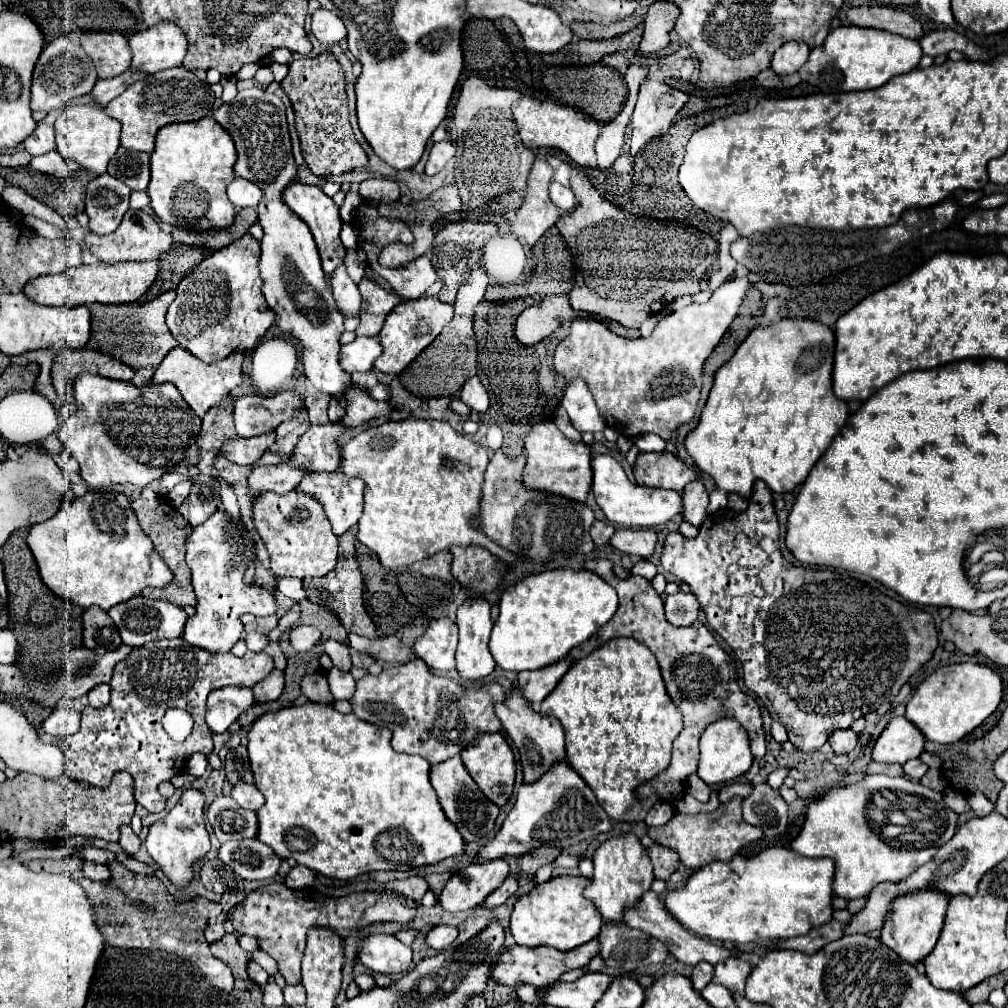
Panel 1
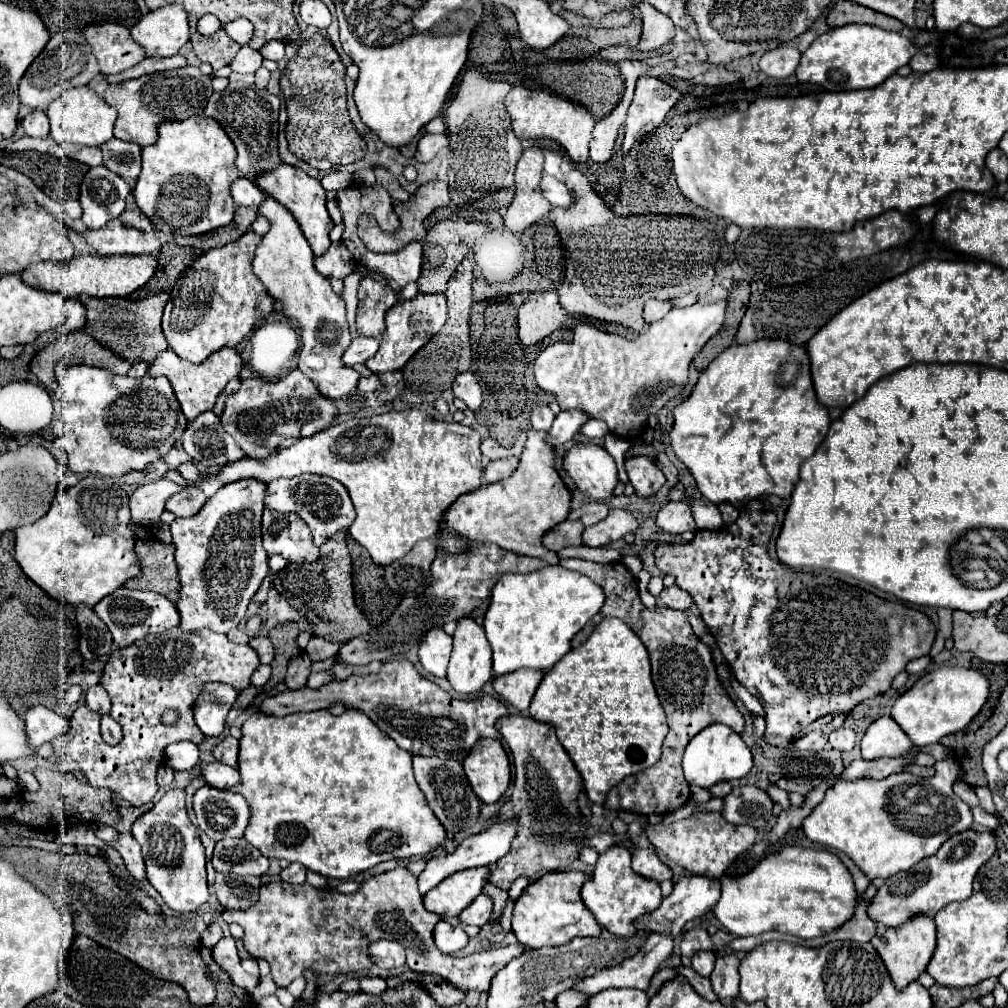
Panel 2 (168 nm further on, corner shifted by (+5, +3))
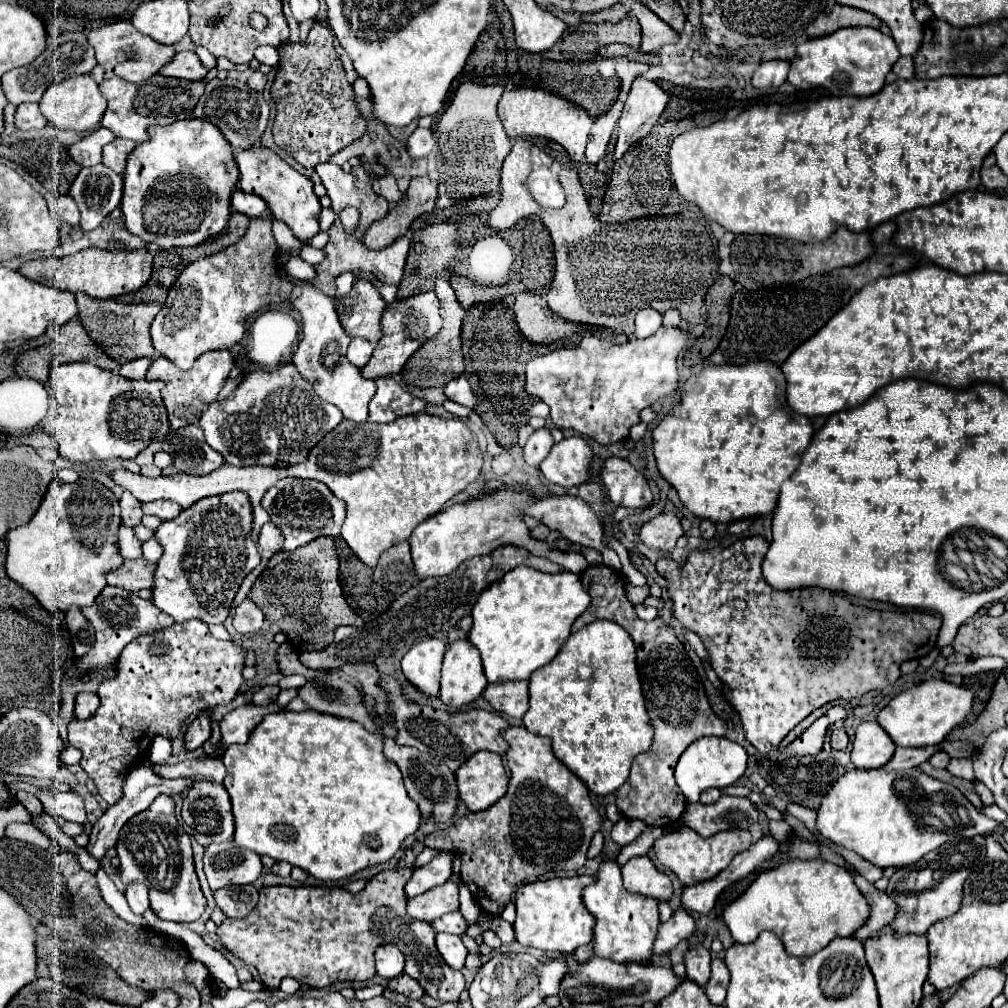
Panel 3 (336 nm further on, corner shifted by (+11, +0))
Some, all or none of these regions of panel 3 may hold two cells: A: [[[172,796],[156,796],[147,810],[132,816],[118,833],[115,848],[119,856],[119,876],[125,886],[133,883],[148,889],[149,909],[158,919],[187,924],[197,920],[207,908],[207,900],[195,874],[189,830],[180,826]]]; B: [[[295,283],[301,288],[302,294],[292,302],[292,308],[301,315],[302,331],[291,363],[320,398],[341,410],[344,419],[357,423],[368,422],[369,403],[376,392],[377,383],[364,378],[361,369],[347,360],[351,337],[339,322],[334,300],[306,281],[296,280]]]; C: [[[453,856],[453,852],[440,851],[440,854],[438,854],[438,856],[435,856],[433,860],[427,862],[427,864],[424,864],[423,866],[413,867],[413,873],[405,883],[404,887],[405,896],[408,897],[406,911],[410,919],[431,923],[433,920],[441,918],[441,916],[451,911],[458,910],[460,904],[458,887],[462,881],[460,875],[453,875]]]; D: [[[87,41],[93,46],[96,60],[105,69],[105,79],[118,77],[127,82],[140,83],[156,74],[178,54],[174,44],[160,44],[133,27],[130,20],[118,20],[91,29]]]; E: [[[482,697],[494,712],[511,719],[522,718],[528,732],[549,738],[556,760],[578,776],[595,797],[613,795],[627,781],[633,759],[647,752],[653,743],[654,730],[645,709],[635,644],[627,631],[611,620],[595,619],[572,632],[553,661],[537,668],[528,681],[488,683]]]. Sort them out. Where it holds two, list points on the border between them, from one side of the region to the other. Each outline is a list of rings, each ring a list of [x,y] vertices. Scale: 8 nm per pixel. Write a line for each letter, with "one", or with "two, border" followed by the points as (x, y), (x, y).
A: one
B: one
C: two, border (454, 876), (444, 883), (437, 884), (422, 893), (408, 898)
D: one
E: two, border (528, 681), (527, 695), (529, 701), (522, 718)

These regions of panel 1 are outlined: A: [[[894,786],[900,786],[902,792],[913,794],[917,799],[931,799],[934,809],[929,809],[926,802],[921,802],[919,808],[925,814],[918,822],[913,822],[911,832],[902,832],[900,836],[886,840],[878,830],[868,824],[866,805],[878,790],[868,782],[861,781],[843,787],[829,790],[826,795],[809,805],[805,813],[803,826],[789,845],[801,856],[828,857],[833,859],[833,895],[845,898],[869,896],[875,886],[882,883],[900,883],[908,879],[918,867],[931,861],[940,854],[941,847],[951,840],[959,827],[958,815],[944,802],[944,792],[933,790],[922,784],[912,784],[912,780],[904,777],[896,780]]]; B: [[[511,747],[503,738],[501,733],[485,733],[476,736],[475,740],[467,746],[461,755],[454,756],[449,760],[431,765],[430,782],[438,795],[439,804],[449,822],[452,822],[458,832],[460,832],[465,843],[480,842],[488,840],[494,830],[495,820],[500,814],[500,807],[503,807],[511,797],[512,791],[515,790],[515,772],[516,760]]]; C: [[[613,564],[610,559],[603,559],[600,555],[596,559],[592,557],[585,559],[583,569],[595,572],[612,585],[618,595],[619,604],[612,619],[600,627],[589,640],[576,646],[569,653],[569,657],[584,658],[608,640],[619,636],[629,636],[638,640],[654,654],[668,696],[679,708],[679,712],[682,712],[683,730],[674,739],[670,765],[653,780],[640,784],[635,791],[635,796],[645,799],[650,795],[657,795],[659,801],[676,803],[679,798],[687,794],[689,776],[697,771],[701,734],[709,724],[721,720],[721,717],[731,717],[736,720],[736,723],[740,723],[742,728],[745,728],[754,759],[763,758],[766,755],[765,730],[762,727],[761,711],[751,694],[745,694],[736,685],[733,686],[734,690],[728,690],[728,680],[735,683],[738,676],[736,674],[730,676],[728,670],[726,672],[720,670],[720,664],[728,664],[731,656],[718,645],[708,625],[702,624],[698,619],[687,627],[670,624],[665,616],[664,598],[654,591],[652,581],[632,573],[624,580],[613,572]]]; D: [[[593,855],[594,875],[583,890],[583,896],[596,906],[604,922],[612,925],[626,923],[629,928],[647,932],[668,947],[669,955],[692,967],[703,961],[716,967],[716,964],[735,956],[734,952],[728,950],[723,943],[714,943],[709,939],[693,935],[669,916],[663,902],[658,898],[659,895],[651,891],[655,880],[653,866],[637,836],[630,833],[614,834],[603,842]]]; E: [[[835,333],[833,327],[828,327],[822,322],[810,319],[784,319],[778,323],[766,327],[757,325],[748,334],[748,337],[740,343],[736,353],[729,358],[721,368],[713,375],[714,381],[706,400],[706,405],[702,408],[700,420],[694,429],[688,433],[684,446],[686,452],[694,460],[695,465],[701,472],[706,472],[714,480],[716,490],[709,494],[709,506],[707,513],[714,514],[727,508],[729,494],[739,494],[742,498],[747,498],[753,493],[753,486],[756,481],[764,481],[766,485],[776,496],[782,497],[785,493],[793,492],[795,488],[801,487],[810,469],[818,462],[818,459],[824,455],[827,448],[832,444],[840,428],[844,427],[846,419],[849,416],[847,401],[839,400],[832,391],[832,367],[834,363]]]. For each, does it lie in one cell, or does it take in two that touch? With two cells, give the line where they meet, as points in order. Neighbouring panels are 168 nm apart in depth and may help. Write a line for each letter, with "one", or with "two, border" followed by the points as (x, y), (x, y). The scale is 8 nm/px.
A: one
B: two, border (461, 755), (460, 759), (475, 784), (499, 807)
C: one
D: two, border (650, 891), (647, 891), (640, 898), (636, 906), (629, 908), (623, 914), (623, 922)
E: one

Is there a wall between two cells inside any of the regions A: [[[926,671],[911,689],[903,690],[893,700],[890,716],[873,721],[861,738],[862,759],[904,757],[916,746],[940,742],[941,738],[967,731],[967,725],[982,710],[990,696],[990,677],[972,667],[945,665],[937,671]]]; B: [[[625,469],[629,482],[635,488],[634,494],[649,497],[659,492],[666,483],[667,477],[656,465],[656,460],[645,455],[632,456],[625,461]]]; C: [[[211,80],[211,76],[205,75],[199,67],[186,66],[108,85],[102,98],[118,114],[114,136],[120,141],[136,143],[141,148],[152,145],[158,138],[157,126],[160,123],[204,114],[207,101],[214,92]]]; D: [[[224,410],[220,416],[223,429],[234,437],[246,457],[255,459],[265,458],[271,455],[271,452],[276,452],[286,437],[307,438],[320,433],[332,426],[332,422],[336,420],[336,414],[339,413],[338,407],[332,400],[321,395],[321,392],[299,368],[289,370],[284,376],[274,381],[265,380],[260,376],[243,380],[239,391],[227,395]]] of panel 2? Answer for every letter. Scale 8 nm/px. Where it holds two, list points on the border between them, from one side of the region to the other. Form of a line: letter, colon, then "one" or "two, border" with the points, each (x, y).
A: two, border (890, 715), (903, 731), (915, 746)
B: one
C: one
D: one

